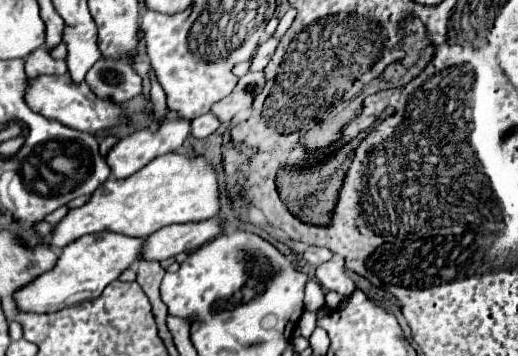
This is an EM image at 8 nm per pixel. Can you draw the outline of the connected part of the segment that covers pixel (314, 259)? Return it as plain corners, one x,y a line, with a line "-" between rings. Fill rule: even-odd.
307,247
305,253
303,253
303,257
317,267
317,265
329,261
333,257
333,253
329,249
321,249
321,247

